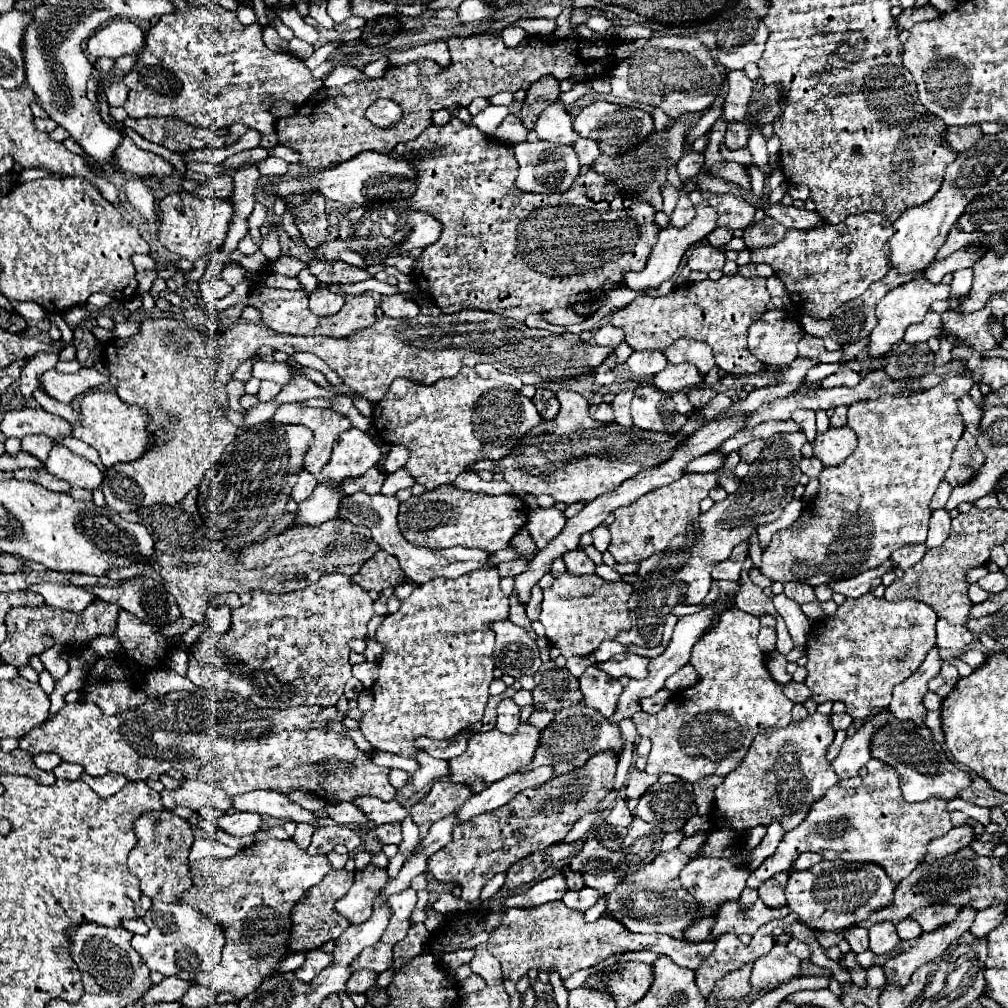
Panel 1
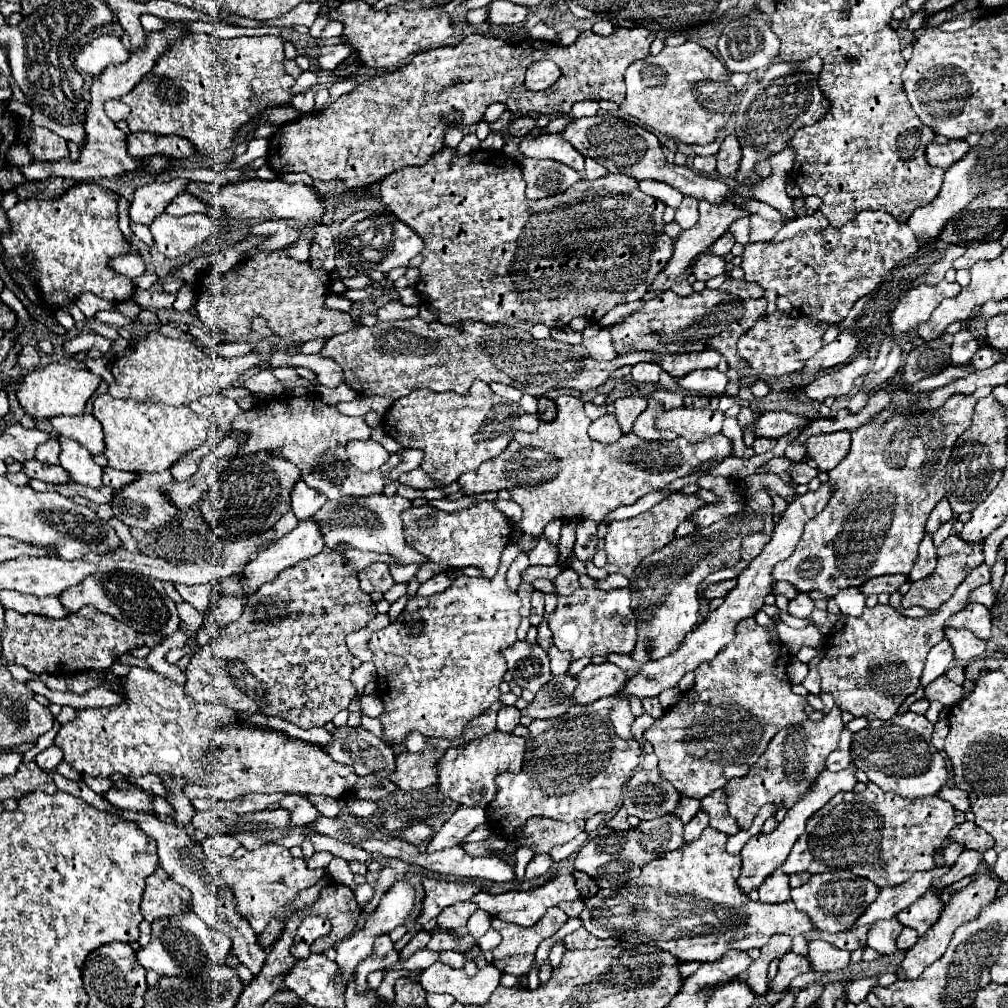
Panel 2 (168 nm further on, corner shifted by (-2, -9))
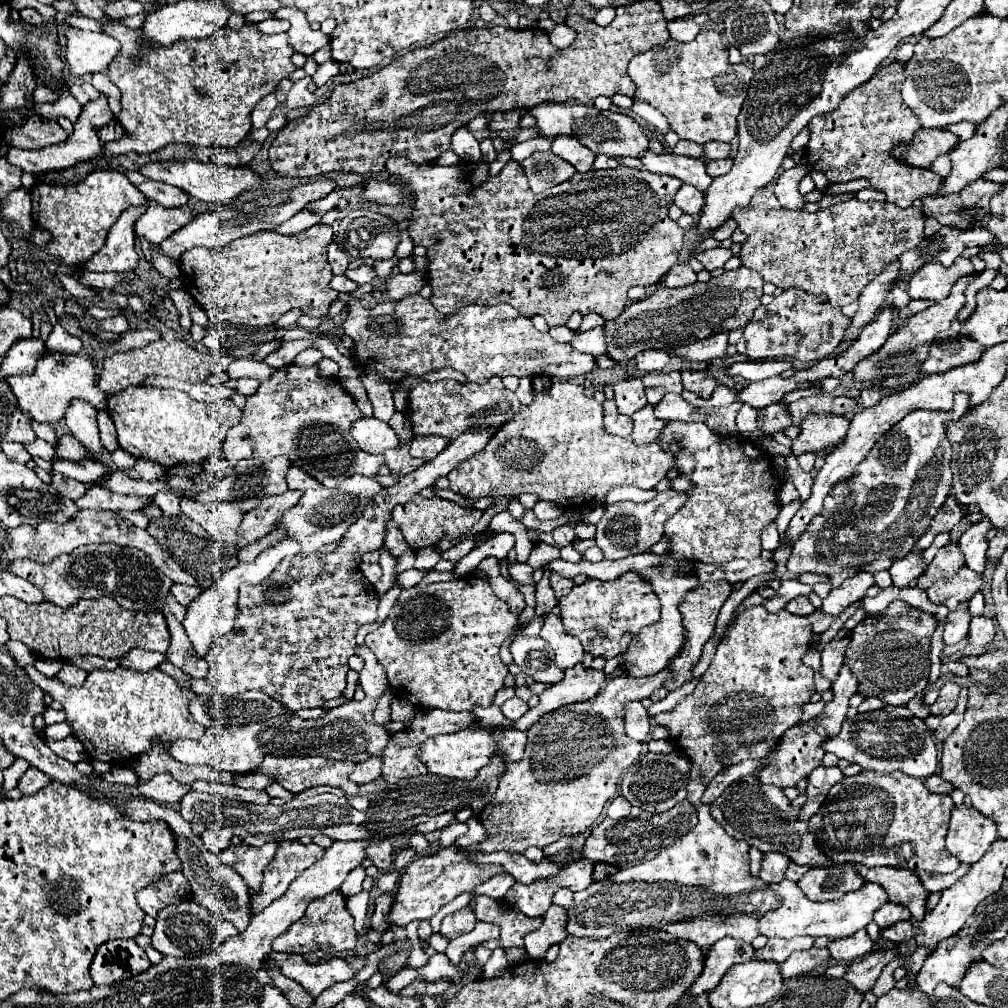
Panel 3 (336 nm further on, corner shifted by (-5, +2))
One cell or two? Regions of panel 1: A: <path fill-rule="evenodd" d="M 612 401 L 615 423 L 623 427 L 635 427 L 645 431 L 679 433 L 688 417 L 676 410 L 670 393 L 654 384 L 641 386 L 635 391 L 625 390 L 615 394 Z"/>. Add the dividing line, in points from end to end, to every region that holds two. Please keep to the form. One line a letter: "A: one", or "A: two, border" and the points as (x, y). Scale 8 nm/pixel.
A: two, border (634, 391), (630, 402), (630, 416), (633, 423)

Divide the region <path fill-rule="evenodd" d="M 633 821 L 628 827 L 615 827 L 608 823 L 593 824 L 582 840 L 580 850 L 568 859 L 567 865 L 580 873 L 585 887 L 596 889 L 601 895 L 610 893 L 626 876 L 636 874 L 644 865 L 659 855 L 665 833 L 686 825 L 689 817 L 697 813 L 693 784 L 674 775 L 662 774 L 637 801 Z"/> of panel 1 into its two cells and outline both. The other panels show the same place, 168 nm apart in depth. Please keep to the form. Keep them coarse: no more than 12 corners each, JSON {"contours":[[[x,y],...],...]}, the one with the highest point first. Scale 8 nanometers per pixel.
{"contours":[[[659,776],[634,815],[665,833],[697,813],[693,784]],[[593,824],[567,865],[610,893],[659,855],[659,824]]]}

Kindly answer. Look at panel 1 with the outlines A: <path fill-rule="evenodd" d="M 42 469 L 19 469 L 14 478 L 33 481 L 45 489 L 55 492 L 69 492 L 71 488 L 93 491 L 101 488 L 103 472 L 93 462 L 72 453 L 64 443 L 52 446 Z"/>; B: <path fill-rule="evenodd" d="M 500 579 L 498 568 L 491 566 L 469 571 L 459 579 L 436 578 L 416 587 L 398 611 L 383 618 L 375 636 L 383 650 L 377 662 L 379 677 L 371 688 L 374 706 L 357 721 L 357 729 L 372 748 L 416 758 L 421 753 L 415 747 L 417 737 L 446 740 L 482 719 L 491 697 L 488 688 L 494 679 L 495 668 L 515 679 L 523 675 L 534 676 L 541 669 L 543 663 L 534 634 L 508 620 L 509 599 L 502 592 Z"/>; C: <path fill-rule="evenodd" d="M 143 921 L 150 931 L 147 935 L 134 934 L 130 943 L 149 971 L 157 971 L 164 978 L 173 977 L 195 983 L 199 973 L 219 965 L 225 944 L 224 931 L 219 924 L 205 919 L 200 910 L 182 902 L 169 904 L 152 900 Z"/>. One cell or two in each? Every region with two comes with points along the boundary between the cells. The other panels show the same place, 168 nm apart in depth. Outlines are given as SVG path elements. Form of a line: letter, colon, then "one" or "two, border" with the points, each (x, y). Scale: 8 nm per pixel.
A: two, border (44, 468), (55, 476), (66, 480), (71, 487)
B: two, border (507, 620), (496, 620), (490, 626), (494, 634), (495, 667)
C: one

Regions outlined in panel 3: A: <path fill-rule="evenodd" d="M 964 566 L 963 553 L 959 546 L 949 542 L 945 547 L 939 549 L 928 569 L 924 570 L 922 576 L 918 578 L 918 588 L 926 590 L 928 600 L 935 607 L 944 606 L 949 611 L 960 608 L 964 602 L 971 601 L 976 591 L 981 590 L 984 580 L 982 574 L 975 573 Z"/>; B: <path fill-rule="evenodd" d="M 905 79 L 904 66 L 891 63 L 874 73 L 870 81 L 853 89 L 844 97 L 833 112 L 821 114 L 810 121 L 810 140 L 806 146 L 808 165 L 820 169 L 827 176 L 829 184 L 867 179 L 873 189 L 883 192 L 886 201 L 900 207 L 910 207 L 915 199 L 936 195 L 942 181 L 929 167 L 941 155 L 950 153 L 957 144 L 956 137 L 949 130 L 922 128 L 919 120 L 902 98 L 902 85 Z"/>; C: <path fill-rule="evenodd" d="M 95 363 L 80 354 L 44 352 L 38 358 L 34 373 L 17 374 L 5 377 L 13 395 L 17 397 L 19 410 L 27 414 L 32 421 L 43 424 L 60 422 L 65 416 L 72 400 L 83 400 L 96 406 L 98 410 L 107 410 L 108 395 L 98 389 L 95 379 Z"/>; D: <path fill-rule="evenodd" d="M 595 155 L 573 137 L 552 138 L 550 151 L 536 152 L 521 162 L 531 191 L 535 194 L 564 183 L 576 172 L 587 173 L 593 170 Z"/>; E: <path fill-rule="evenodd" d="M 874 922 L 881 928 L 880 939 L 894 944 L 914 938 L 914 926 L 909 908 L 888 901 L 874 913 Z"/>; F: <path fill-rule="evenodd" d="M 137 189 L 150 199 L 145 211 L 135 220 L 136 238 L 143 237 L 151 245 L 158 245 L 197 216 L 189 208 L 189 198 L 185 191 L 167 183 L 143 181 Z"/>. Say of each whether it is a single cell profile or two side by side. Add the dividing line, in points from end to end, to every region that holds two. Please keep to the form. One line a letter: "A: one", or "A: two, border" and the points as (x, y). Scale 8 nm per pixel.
A: two, border (963, 566), (948, 579), (936, 580), (926, 590)
B: two, border (921, 128), (913, 134), (911, 140), (899, 143), (891, 154), (908, 165), (929, 169)
C: one
D: two, border (550, 150), (566, 160), (576, 171)
E: two, border (912, 920), (899, 920), (888, 927), (881, 928)
F: two, border (150, 200), (152, 199), (167, 207), (187, 206)

